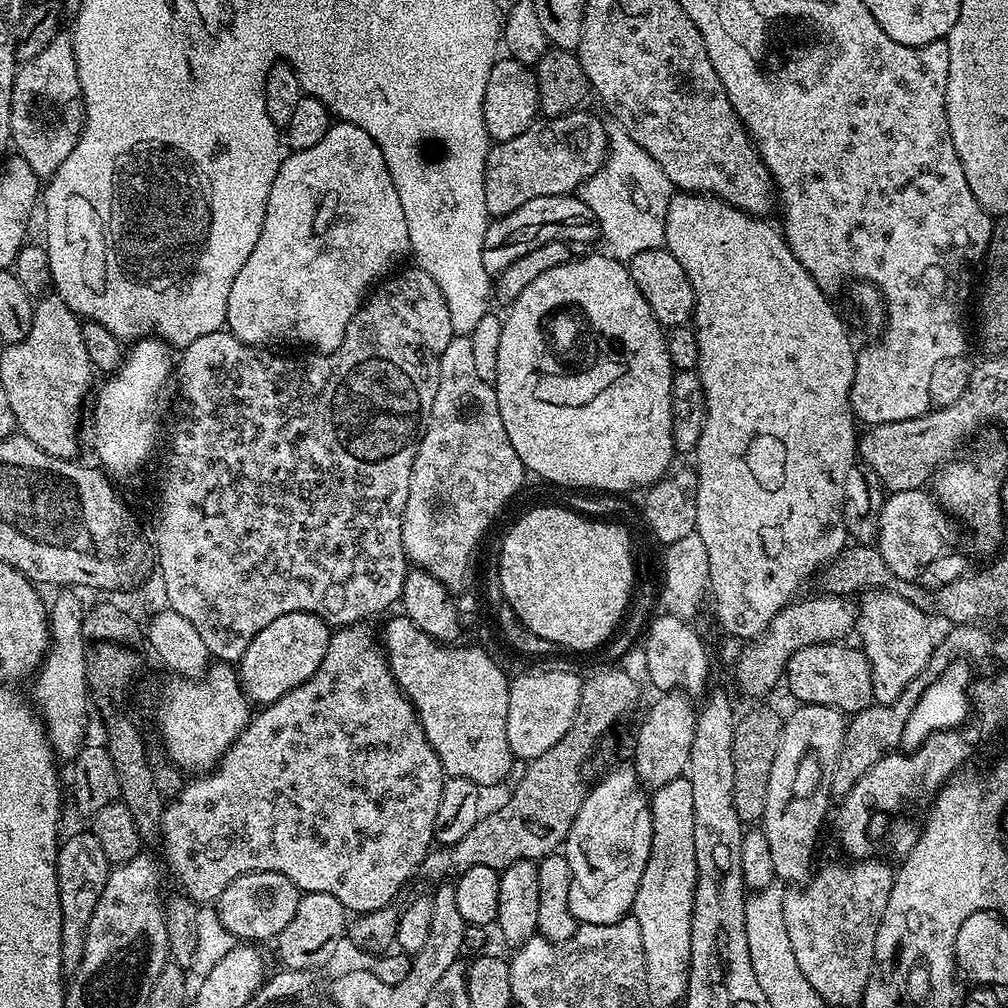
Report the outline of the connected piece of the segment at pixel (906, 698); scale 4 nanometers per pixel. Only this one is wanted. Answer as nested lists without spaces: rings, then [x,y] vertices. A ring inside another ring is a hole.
[[[960,624],[953,625],[950,631],[940,642],[937,641],[931,652],[930,660],[927,662],[923,670],[914,676],[913,681],[909,683],[903,690],[902,694],[892,703],[877,704],[872,703],[855,713],[847,723],[844,732],[843,748],[839,754],[839,760],[835,769],[832,771],[831,782],[828,787],[829,795],[836,800],[841,800],[846,794],[854,788],[854,786],[865,776],[866,771],[877,764],[881,757],[887,755],[889,749],[897,749],[901,742],[902,732],[910,717],[910,713],[914,710],[918,700],[922,698],[922,694],[926,692],[926,688],[936,682],[942,673],[946,671],[947,666],[952,661],[964,657],[970,662],[982,660],[992,654],[995,637],[993,633],[989,633],[980,624]]]

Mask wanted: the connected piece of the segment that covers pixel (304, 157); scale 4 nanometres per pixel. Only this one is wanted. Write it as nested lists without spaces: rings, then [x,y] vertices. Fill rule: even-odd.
[[[343,122],[333,123],[332,127],[326,130],[326,138],[322,138],[315,146],[310,146],[306,150],[298,150],[297,152],[289,151],[287,155],[281,159],[278,174],[270,186],[270,198],[266,198],[266,218],[262,218],[262,234],[258,234],[258,242],[254,245],[254,250],[250,250],[250,258],[246,258],[246,263],[243,264],[242,270],[238,270],[238,274],[234,278],[234,286],[230,286],[230,302],[226,306],[227,331],[234,333],[243,344],[255,344],[257,346],[305,344],[305,346],[308,347],[308,350],[315,350],[320,354],[338,350],[338,346],[342,346],[342,338],[346,338],[346,326],[350,326],[353,314],[360,309],[361,304],[364,303],[366,297],[369,295],[370,289],[373,286],[379,285],[381,281],[383,281],[385,277],[397,267],[395,264],[398,263],[404,255],[406,257],[409,255],[411,246],[410,230],[406,230],[406,214],[402,211],[402,202],[398,198],[398,190],[394,190],[394,178],[390,178],[390,170],[386,166],[386,158],[382,158],[382,150],[378,146],[378,142],[374,142],[374,138],[370,138],[370,134],[366,134],[366,130],[358,130],[358,126],[345,124]]]

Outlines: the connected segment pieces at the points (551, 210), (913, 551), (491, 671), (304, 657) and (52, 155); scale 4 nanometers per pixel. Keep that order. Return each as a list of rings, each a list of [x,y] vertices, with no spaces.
[[[579,195],[543,196],[530,198],[518,210],[505,216],[495,217],[486,230],[486,238],[482,242],[482,266],[489,274],[499,274],[510,266],[510,262],[518,262],[522,254],[530,254],[530,250],[538,250],[546,242],[562,240],[569,245],[588,244],[600,236],[600,227],[590,214],[590,206],[580,200]]]
[[[924,488],[893,492],[885,495],[874,547],[882,554],[882,558],[886,558],[886,566],[890,566],[897,581],[915,581],[926,570],[926,566],[930,566],[930,562],[949,551],[952,532],[948,529],[948,523],[949,517],[936,503],[936,497]]]
[[[397,614],[386,628],[383,639],[394,678],[398,686],[408,695],[408,700],[416,708],[422,730],[444,767],[445,777],[457,776],[474,782],[482,790],[500,784],[512,772],[514,757],[510,741],[506,738],[506,710],[508,709],[509,677],[504,677],[502,669],[488,652],[480,648],[458,648],[451,643],[440,643],[424,633],[403,614]]]
[[[309,612],[282,614],[270,626],[258,630],[254,642],[246,646],[246,654],[238,662],[238,675],[249,701],[257,700],[257,705],[267,706],[309,680],[326,654],[329,635],[327,622]]]
[[[59,34],[37,57],[21,63],[16,69],[10,94],[11,147],[30,164],[36,177],[53,176],[70,158],[70,150],[84,129],[84,95],[76,69],[72,37]]]

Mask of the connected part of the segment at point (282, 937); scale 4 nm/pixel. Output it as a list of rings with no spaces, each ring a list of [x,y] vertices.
[[[317,892],[303,893],[294,918],[274,940],[276,952],[284,963],[281,965],[289,972],[312,972],[323,964],[330,963],[332,955],[339,950],[340,943],[346,940],[346,925],[349,920],[349,913],[342,906],[342,902],[338,902],[338,898]]]

